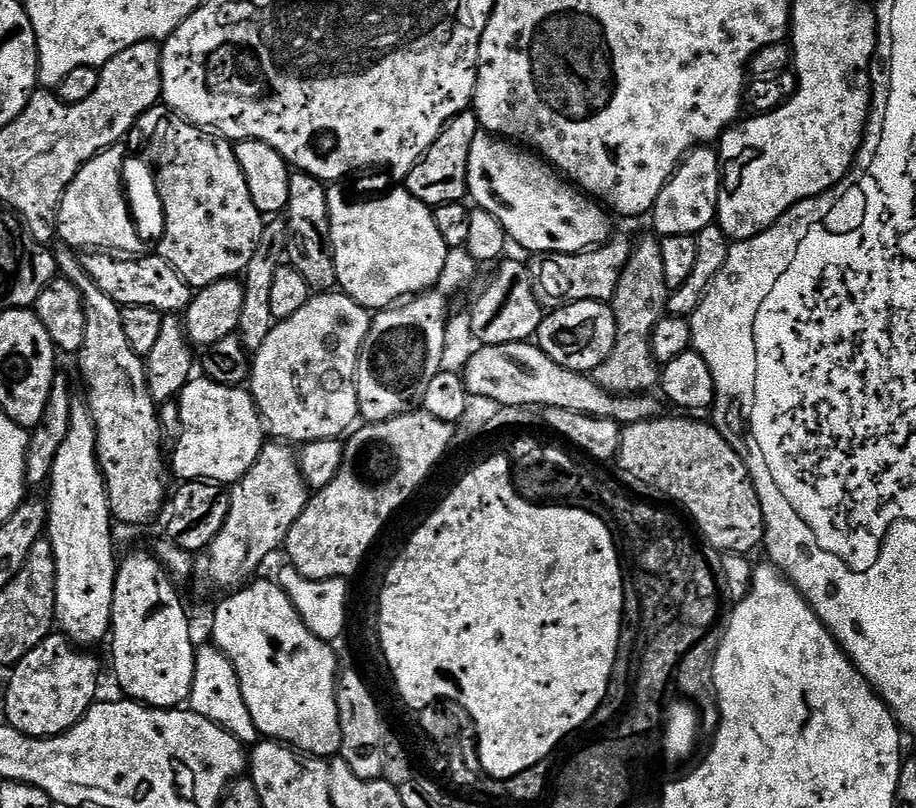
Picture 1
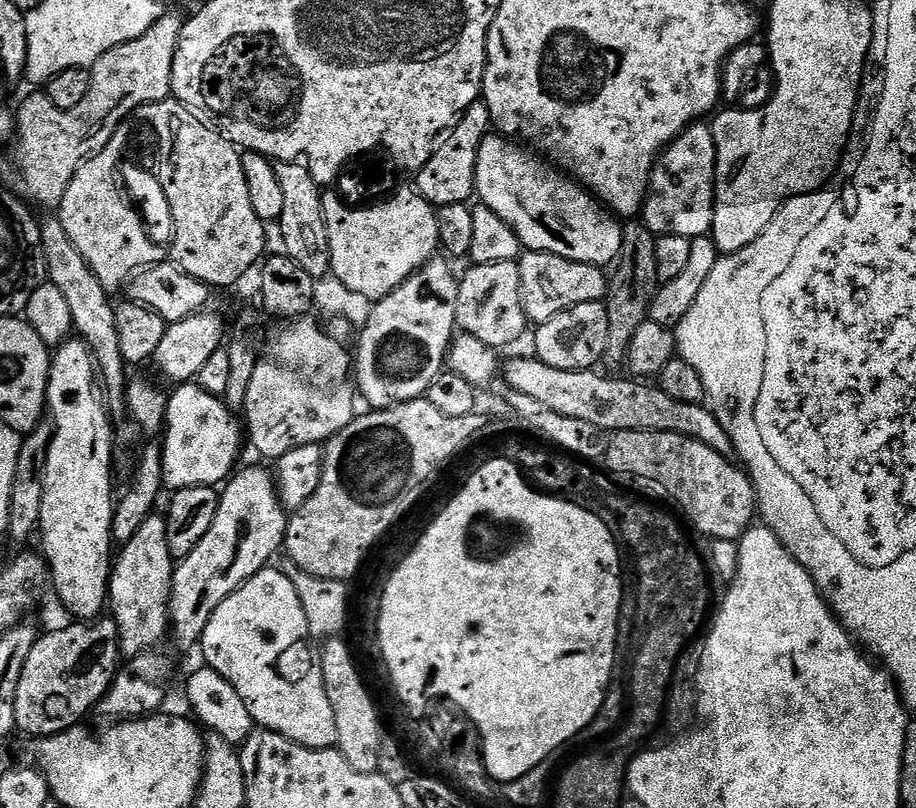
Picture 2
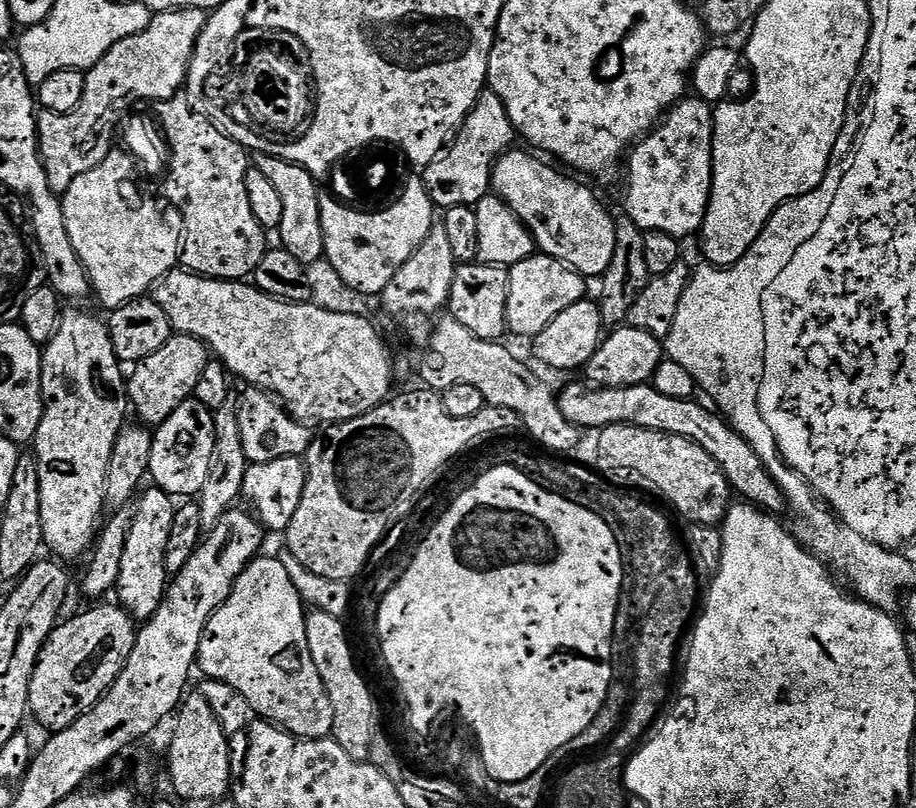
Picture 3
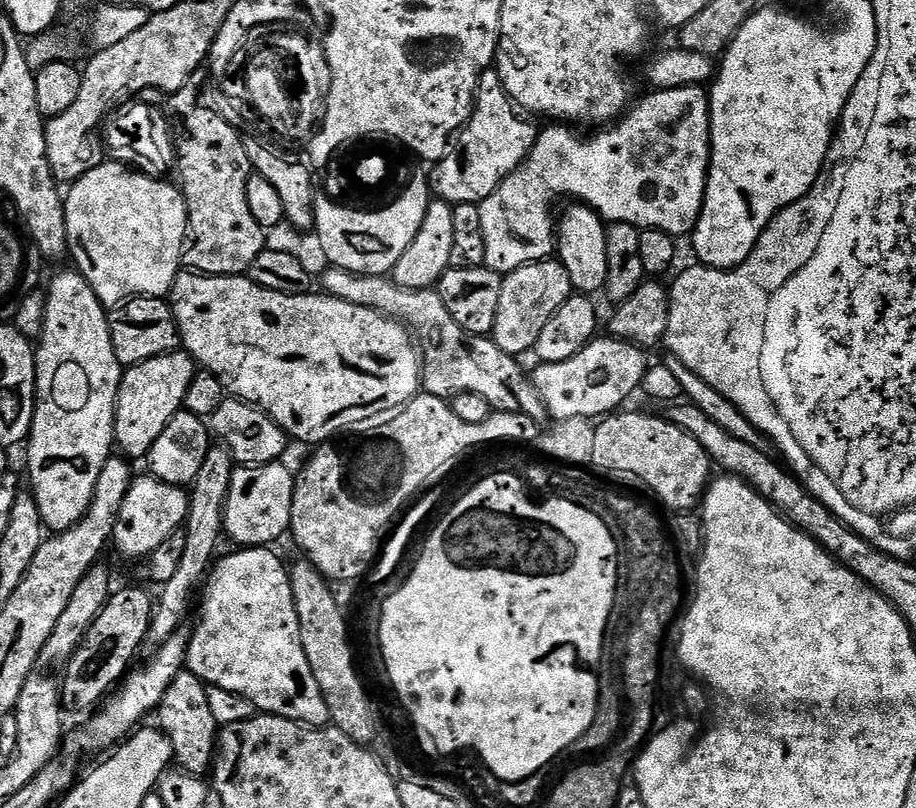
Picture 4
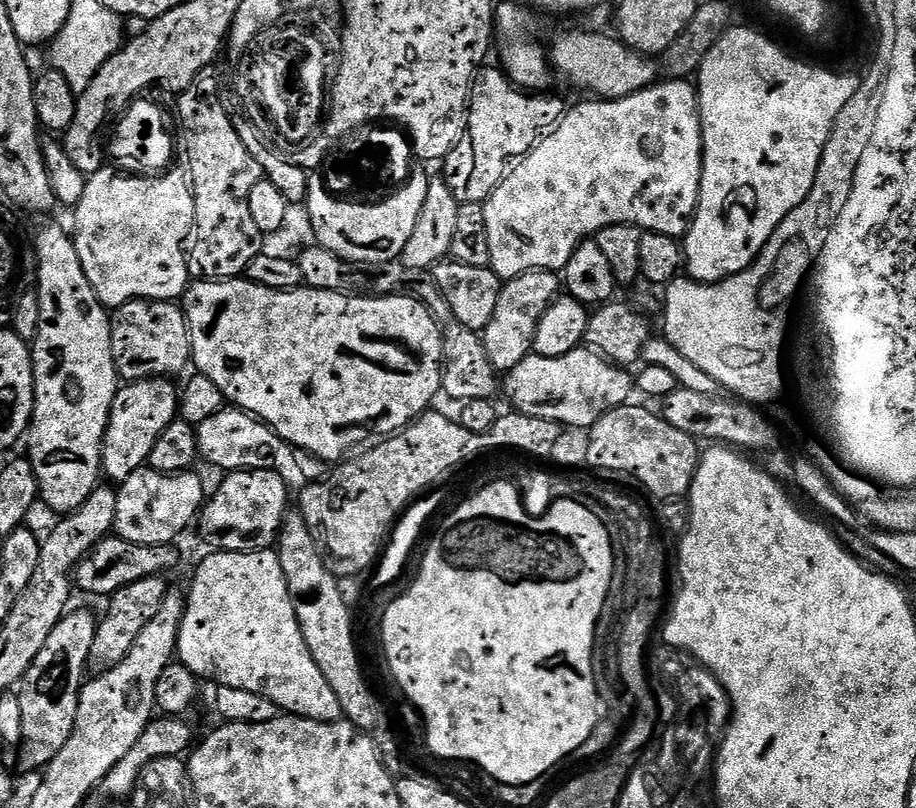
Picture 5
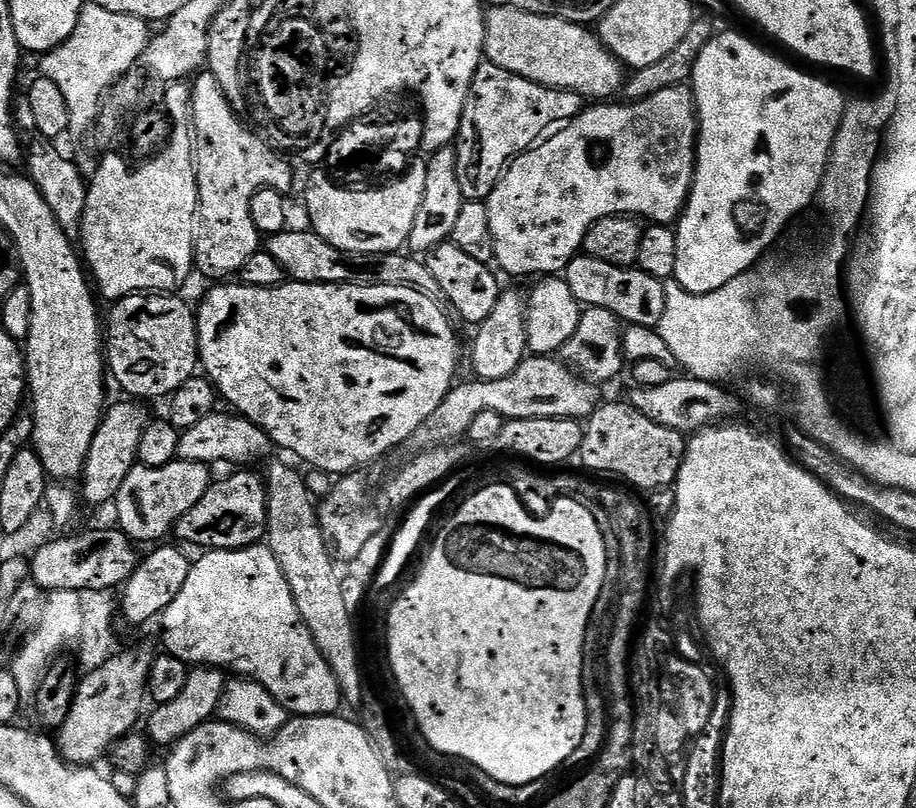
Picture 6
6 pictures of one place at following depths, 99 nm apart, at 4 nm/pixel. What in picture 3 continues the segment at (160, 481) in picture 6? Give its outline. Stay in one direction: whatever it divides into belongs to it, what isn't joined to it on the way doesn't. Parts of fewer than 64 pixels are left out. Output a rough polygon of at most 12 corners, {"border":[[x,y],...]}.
{"border":[[139,493],[122,553],[118,603],[137,622],[170,583],[166,546],[178,504]]}

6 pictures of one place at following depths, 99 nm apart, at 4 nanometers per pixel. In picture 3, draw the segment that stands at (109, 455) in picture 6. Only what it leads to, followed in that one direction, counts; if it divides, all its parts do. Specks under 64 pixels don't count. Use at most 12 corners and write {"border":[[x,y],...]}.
{"border":[[174,334],[126,380],[146,426],[193,399],[210,349]]}

